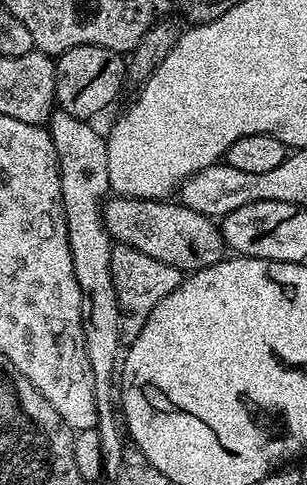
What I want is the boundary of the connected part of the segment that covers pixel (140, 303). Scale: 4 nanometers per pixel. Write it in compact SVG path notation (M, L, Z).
M121 244L111 249L110 271L120 308L120 340L129 344L136 340L136 336L140 336L140 332L144 332L144 324L148 324L152 308L156 308L156 304L160 304L164 296L171 294L182 283L184 274L160 260L152 260L152 256L144 256L144 252L136 248Z

